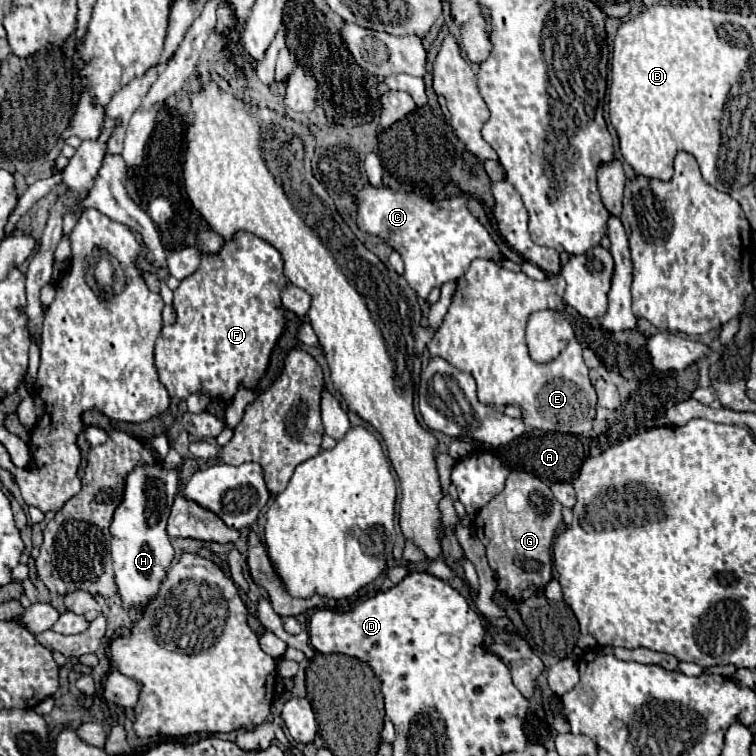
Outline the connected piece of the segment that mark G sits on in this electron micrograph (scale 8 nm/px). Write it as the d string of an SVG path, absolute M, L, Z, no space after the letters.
M516 470L510 472L506 488L492 498L474 520L474 534L486 548L490 568L496 572L498 588L514 600L526 600L546 586L552 578L550 548L556 528L562 522L562 506L550 486L538 476Z

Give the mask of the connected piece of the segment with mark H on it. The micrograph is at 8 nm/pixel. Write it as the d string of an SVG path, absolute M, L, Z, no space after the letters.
M164 464L138 466L126 478L124 500L114 512L110 524L110 552L114 562L114 576L122 598L122 608L142 612L152 598L156 598L166 572L174 560L174 550L166 534L166 520L170 506L178 494L178 472L166 470Z

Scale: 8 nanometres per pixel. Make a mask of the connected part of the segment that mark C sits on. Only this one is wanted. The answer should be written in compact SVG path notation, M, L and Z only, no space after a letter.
M370 182L358 192L358 208L356 208L356 224L364 234L378 236L382 242L390 244L404 262L404 278L410 284L410 288L418 294L418 298L426 300L432 288L440 288L446 282L456 282L466 274L468 266L476 258L486 258L494 262L502 262L504 254L500 252L498 244L490 236L490 232L484 228L484 224L478 222L478 218L468 210L466 198L452 196L446 200L434 200L428 192L418 192L408 184L398 184L398 188L390 186L372 186Z

